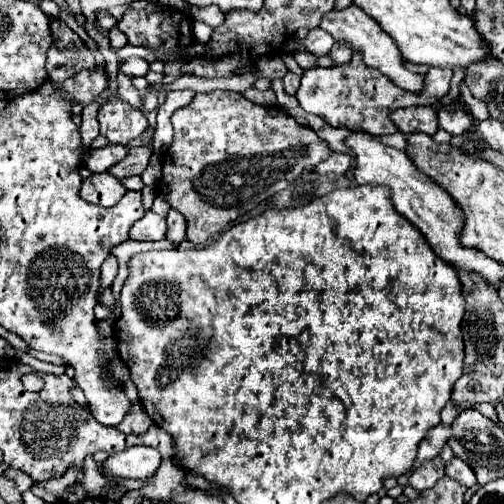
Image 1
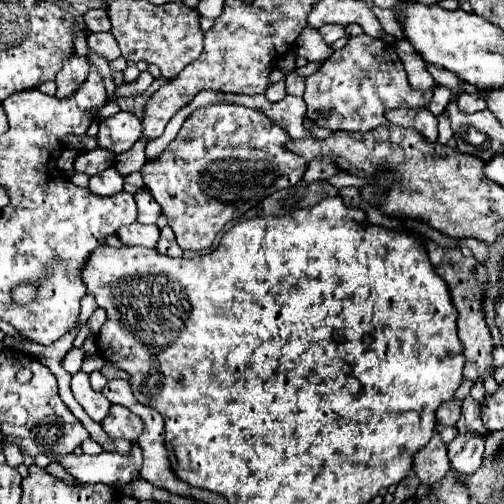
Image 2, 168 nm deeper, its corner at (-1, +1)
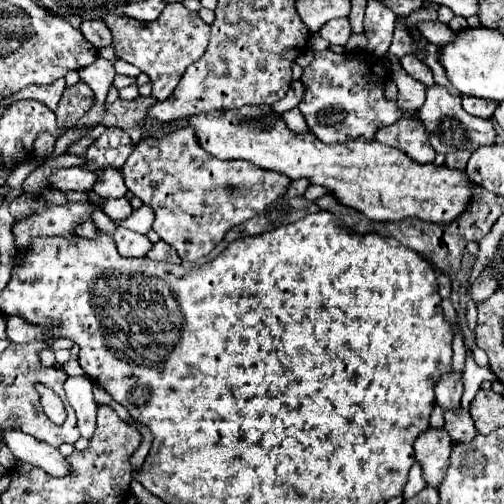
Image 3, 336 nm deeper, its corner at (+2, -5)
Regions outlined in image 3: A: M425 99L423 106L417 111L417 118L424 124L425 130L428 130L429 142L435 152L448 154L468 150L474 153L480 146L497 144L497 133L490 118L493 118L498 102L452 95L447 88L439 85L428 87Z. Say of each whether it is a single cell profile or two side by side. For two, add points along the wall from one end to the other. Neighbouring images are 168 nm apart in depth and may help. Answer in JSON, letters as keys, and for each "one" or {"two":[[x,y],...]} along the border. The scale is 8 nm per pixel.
{"A":{"two":[[461,97],[460,102],[464,110],[473,115],[489,119]]}}

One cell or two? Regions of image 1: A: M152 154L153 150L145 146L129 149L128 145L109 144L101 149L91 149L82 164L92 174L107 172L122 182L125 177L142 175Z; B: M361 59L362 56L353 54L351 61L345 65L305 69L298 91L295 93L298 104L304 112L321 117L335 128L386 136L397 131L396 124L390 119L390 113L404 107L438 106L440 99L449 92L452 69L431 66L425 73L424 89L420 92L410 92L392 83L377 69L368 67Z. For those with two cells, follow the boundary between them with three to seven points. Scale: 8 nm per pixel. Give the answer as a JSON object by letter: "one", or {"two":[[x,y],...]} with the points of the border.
{"A":{"two":[[131,149],[119,161],[107,171]]},"B":"one"}

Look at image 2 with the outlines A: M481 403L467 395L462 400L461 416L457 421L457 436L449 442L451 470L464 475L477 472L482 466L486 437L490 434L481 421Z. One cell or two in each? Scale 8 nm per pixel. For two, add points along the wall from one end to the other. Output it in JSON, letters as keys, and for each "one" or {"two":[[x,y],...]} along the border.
{"A":{"two":[[458,432],[474,431],[481,433],[485,437]]}}

